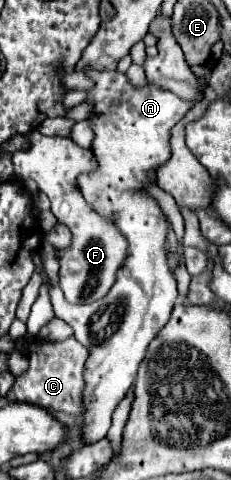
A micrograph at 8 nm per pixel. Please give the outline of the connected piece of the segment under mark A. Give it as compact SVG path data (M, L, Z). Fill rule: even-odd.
M87 66L83 72L93 80L85 102L91 104L87 122L95 134L91 152L97 160L97 168L81 174L77 184L93 210L103 218L113 220L119 232L127 238L129 248L127 260L117 270L117 280L105 298L89 306L69 304L58 285L50 287L50 298L55 316L65 320L73 328L75 338L91 350L85 374L87 386L83 392L83 398L87 398L83 430L87 442L97 442L105 438L115 406L135 382L137 366L143 360L149 342L169 320L179 296L165 250L167 220L145 186L153 184L147 174L155 172L171 158L171 128L187 114L187 110L205 98L205 92L185 102L153 82L133 86L119 70L93 70Z

